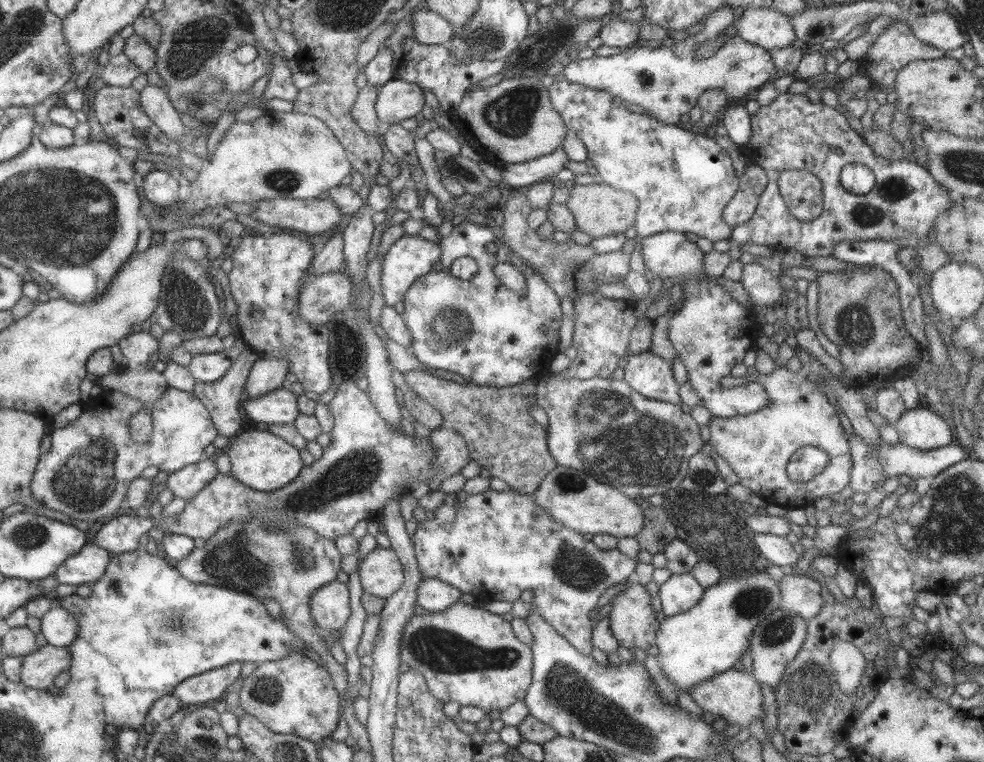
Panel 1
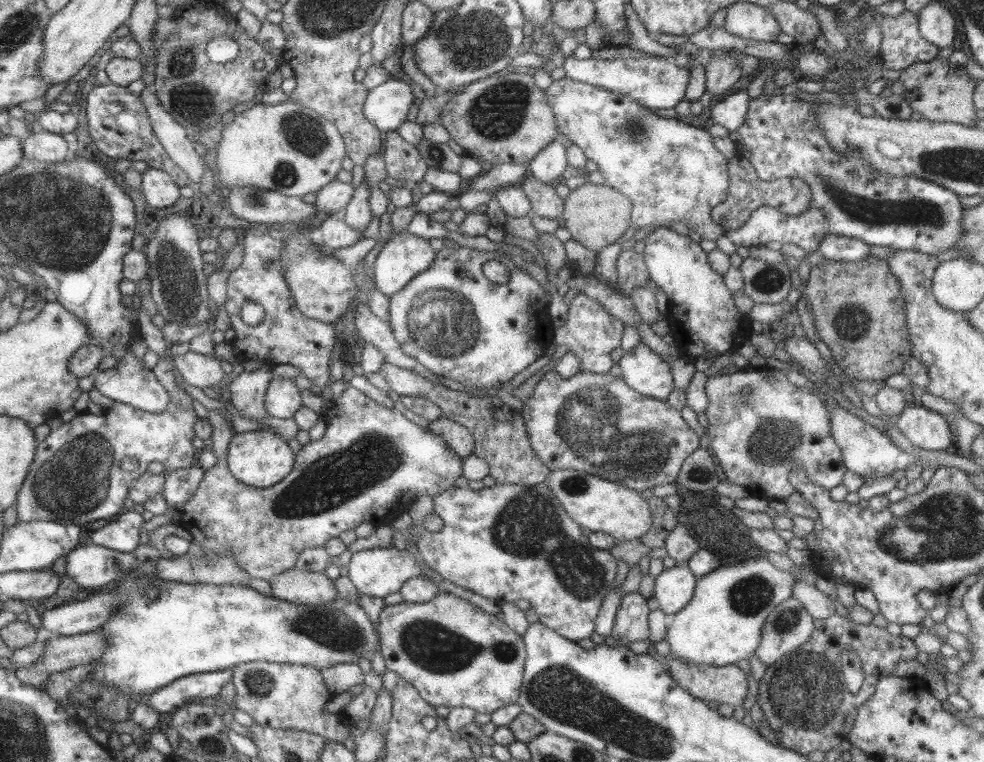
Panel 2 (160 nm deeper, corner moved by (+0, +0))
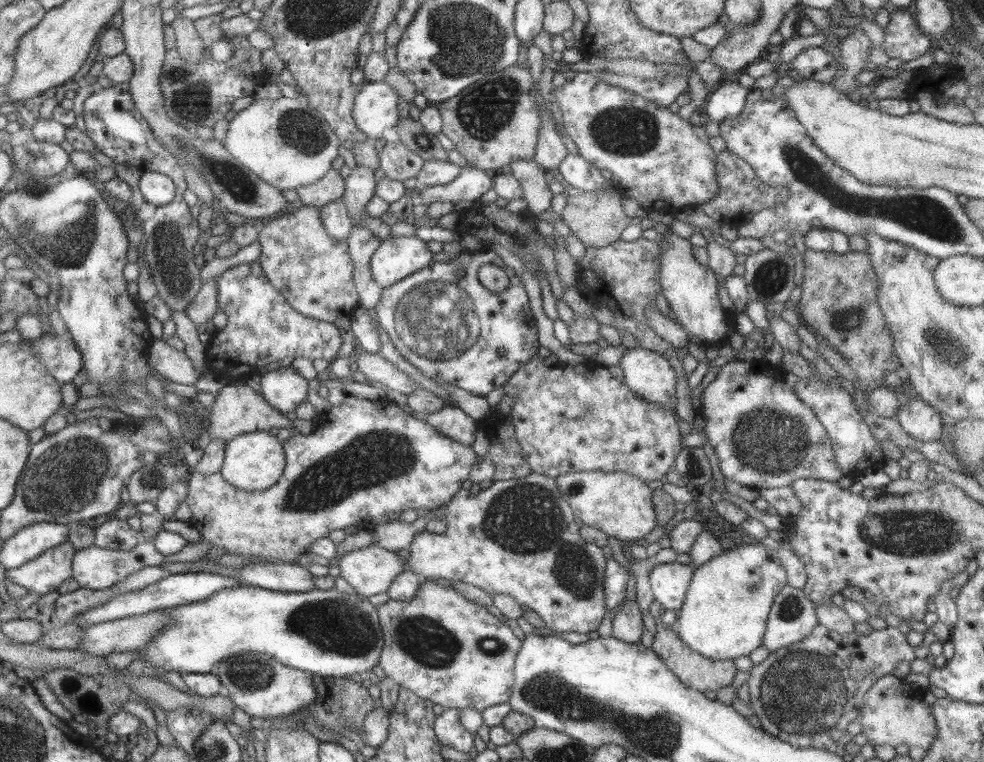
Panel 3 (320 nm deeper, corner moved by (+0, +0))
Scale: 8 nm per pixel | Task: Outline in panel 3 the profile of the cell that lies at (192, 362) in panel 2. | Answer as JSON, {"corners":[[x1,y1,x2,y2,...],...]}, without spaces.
{"corners":[[161,339,152,340,146,355,146,363,157,376,161,375,171,382,189,386,199,378,195,375,193,365,185,352,171,348]]}

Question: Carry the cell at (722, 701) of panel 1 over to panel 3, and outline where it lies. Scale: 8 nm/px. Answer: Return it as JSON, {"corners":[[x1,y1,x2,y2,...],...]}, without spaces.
{"corners":[[659,621,656,622,654,639,650,647,685,686,702,693,705,690,716,692,717,689,731,684,733,676,737,672,733,659,712,659,701,656,680,640,680,636,676,634,674,628,668,629]]}

